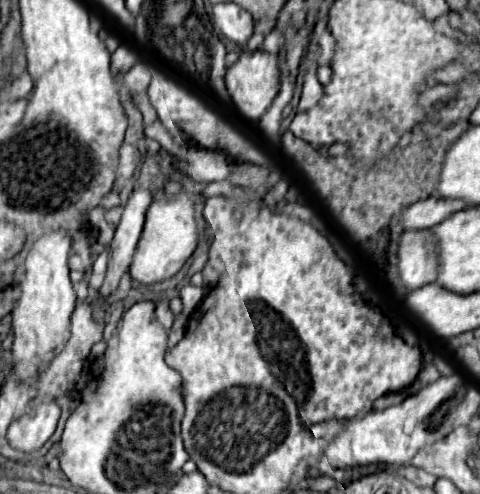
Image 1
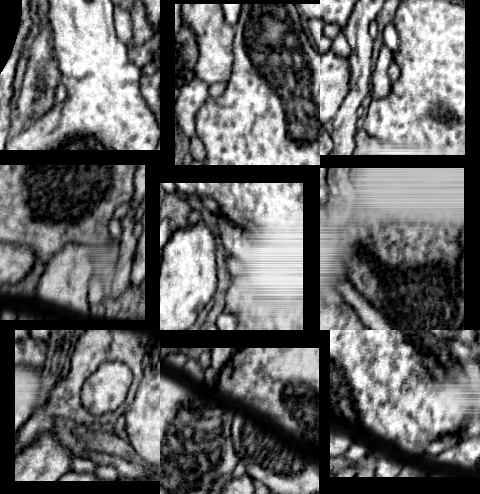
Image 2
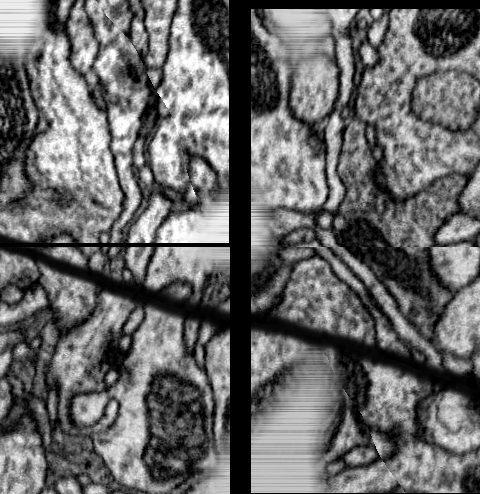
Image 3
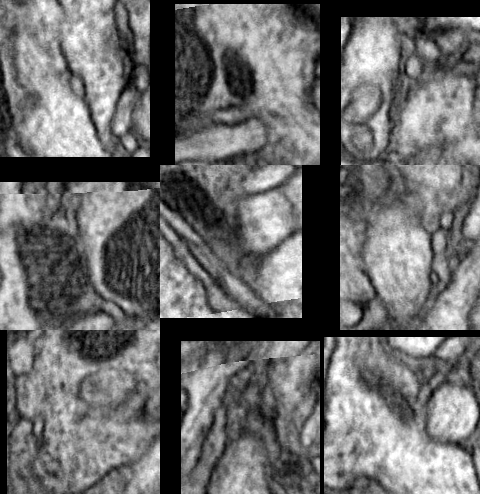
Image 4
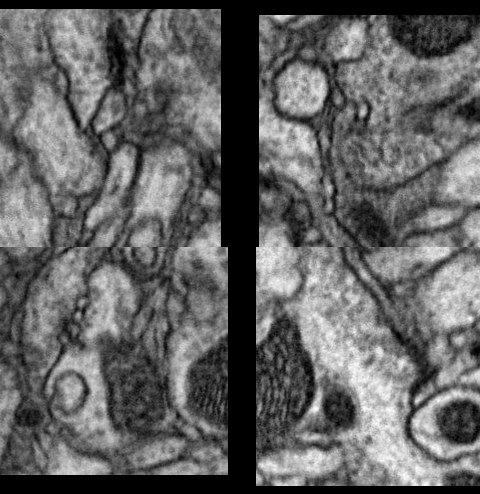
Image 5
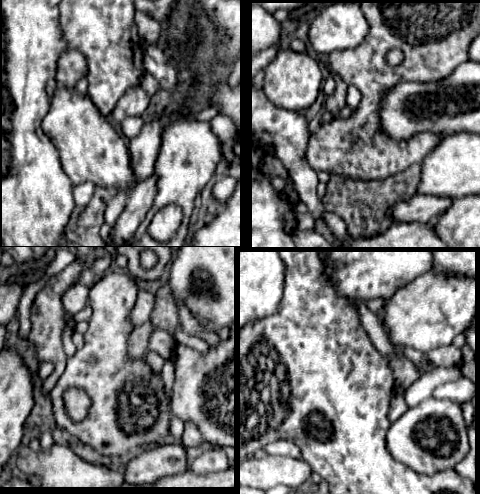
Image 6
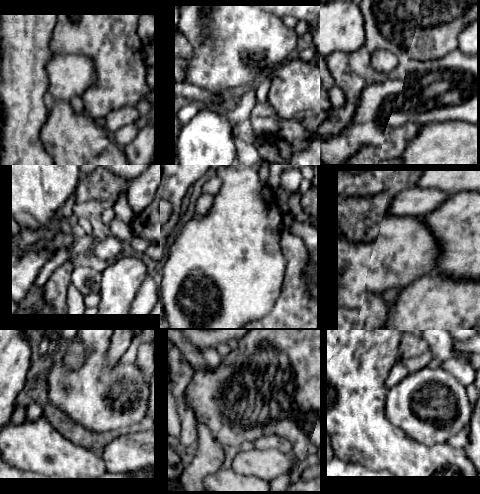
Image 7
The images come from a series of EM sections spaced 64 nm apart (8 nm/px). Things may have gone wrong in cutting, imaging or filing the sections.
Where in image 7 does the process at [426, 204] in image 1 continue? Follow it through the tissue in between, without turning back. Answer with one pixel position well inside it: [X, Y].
[413, 202]

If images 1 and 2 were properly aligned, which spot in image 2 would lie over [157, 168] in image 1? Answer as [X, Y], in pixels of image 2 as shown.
[175, 207]

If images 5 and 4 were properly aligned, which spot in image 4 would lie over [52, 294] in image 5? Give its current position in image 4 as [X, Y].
[274, 347]

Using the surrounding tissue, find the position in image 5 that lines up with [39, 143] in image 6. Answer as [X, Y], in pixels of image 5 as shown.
[18, 153]

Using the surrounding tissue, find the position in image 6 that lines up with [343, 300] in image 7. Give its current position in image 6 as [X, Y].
[326, 293]

